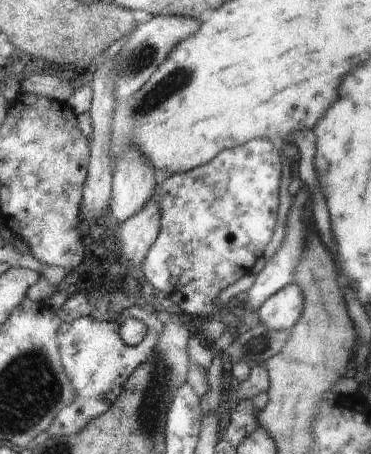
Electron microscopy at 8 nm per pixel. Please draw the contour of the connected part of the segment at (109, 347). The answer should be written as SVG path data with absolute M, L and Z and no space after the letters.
M146 308L146 336L140 344L130 346L120 338L118 320L100 321L87 314L69 323L62 322L57 332L59 355L71 380L75 399L54 417L50 432L56 436L75 435L88 421L105 414L117 396L122 394L128 377L138 365L153 356L162 325L156 313Z

